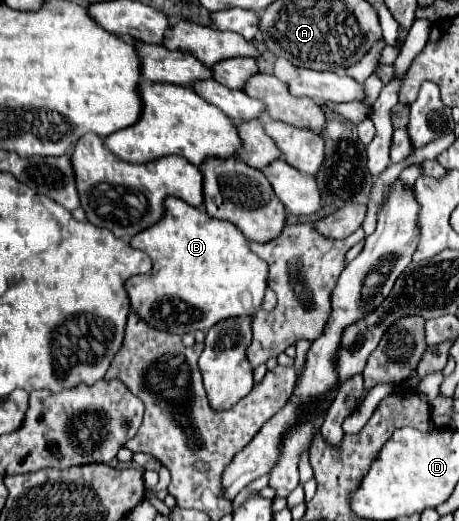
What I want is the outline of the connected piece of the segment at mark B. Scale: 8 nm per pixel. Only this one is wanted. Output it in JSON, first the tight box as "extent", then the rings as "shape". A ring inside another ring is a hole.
{"extent":[125,197,267,335],"shape":[[[167,197],[163,217],[155,225],[131,237],[129,243],[135,249],[147,251],[153,263],[153,269],[149,273],[133,275],[125,281],[131,311],[135,311],[139,319],[147,321],[147,325],[151,325],[153,329],[175,335],[209,331],[221,319],[241,315],[253,317],[255,311],[261,307],[263,293],[267,289],[267,263],[251,253],[247,239],[235,225],[207,217],[203,207],[187,205],[183,199],[177,197]]]}

